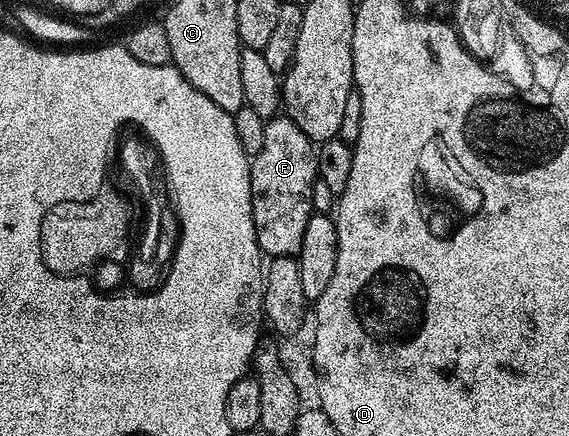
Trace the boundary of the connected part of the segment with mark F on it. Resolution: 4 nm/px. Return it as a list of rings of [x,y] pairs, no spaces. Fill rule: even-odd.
[[[277,116],[265,121],[262,150],[250,162],[250,192],[256,239],[261,255],[269,259],[296,258],[300,253],[302,235],[314,212],[312,193],[318,177],[316,152],[317,147],[292,118]]]

